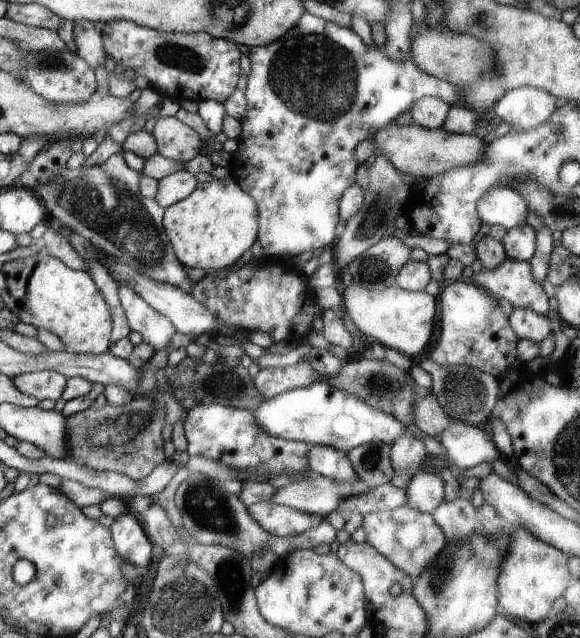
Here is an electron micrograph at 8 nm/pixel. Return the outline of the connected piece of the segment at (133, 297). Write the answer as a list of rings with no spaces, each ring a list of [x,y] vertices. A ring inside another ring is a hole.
[[[128,283],[117,285],[119,299],[131,331],[136,331],[142,340],[156,350],[168,350],[172,336],[177,333],[176,325],[160,312],[155,311]]]

